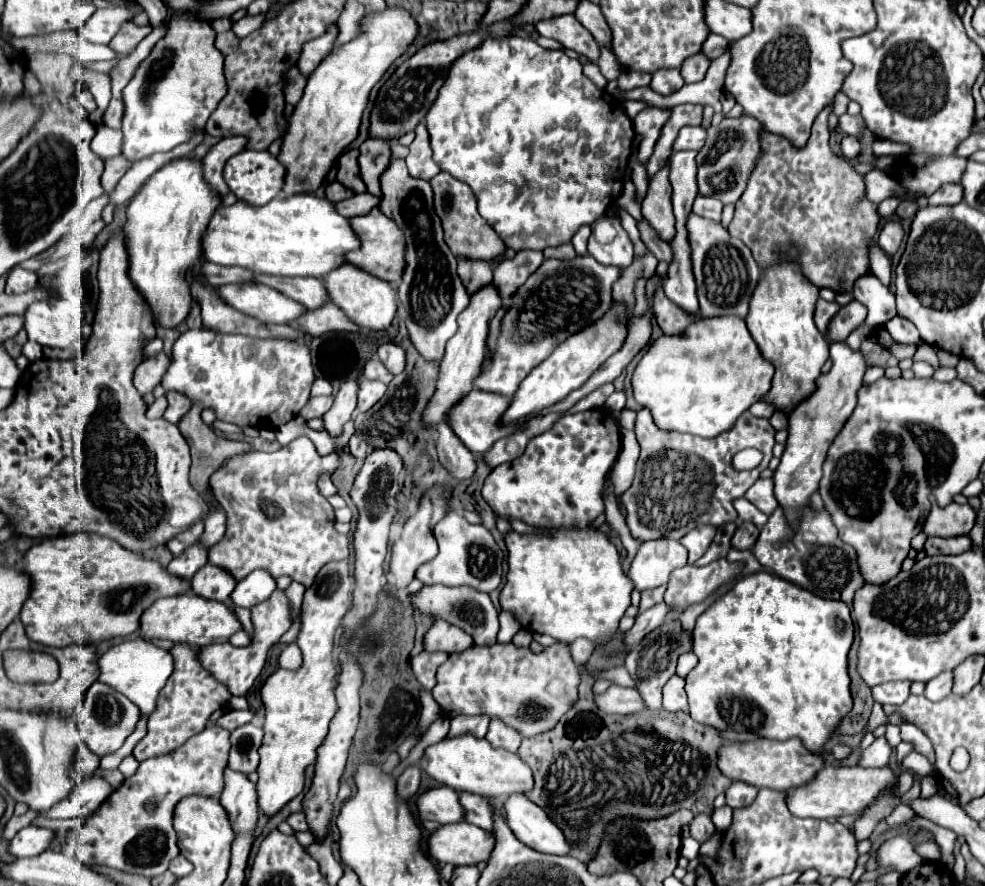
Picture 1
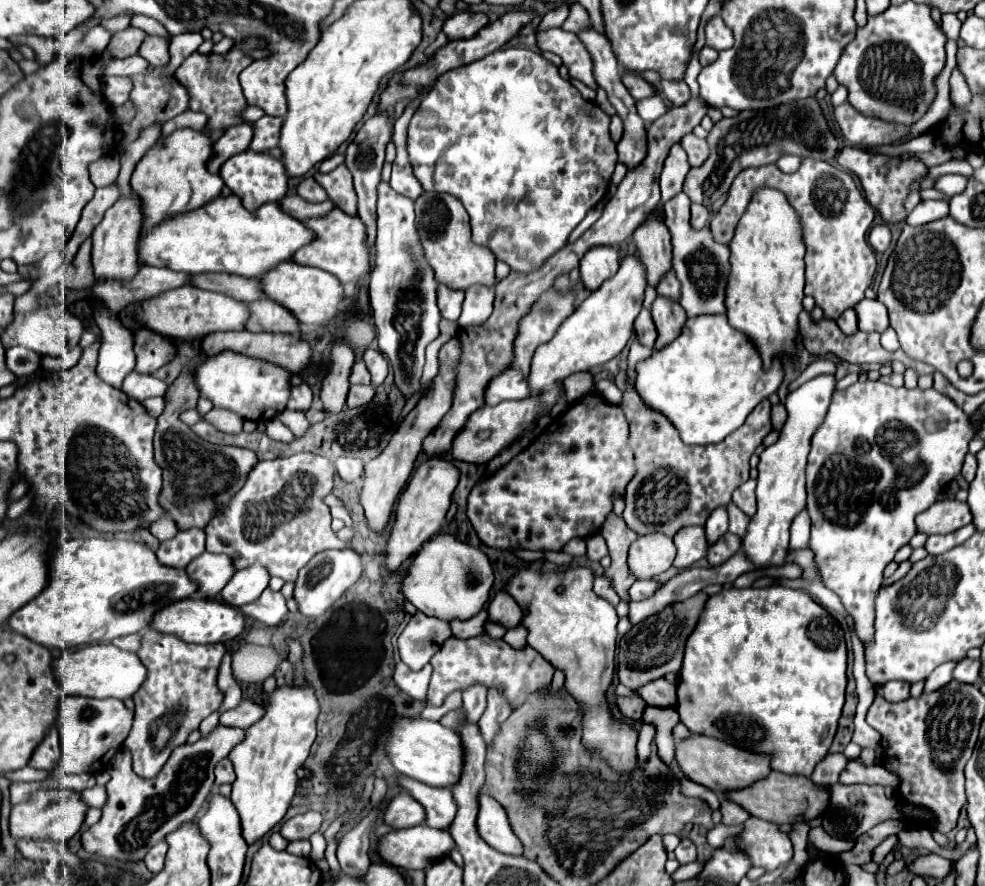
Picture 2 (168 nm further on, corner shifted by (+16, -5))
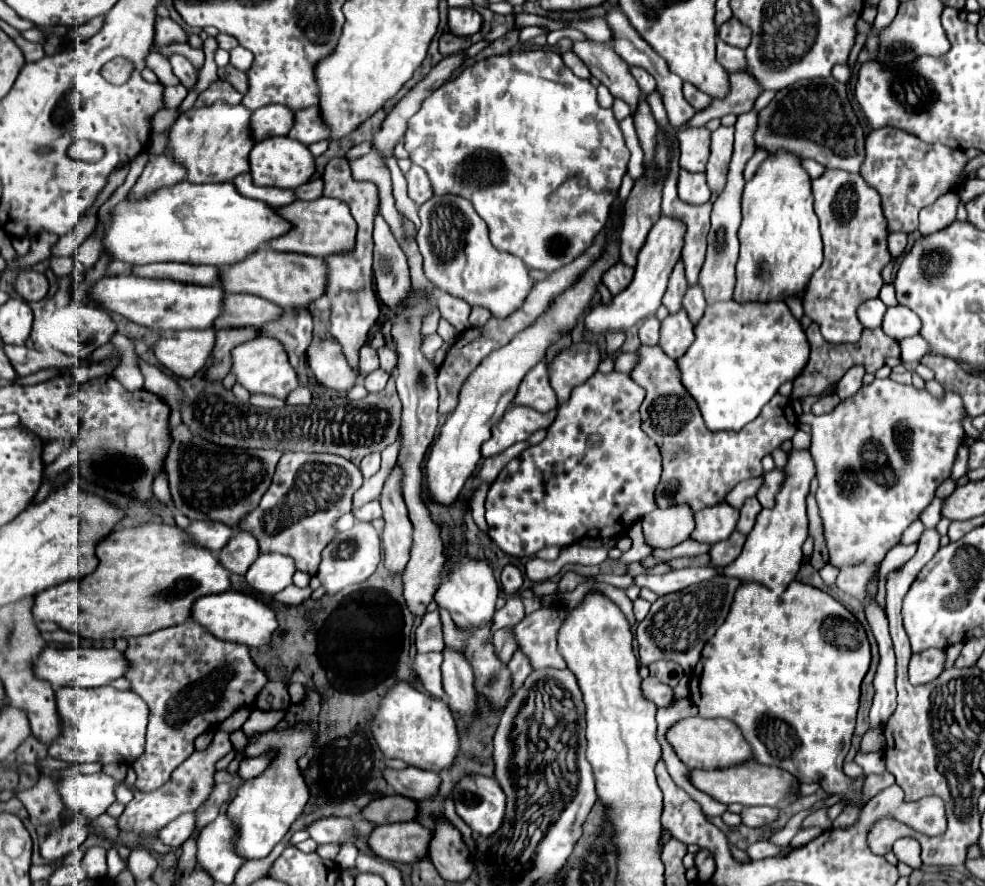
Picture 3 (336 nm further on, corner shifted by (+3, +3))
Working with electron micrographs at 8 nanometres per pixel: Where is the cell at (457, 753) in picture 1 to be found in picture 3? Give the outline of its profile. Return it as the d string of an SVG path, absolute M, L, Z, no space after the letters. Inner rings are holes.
M397 683L381 701L373 717L373 737L389 759L401 759L407 765L425 771L443 771L453 765L459 755L459 733L449 705L427 693L419 693L407 683Z

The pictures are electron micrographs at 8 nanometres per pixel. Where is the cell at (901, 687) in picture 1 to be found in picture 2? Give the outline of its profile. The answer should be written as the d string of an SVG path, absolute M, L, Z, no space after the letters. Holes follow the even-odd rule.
M888 681L886 685L878 687L876 693L884 695L888 701L904 701L910 697L910 685L908 681Z

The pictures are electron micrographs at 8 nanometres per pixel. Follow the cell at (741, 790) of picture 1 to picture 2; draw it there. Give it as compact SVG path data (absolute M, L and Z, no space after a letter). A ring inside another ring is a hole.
M720 797L720 811L722 811L724 825L740 825L748 819L748 813L742 807L738 807L736 803L728 801L726 797Z

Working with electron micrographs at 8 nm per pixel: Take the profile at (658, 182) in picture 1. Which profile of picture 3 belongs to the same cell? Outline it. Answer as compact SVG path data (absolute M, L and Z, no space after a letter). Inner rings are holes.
M679 259L671 271L669 285L667 285L667 291L663 295L663 305L669 309L669 313L675 313L681 309L681 299L683 299L685 289L687 289L685 267L683 267L683 259Z

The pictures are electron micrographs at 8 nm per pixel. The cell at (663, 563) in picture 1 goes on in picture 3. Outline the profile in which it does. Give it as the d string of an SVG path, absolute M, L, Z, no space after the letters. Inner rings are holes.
M687 505L655 509L641 519L645 543L651 549L669 549L691 537L695 529L693 511Z

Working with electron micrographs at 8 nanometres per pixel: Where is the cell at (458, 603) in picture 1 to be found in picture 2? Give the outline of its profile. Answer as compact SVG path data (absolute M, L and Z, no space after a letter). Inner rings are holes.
M480 611L480 615L460 623L458 619L454 619L450 623L452 627L452 635L456 637L472 637L472 635L478 635L478 633L484 633L484 621L486 621L486 611Z

